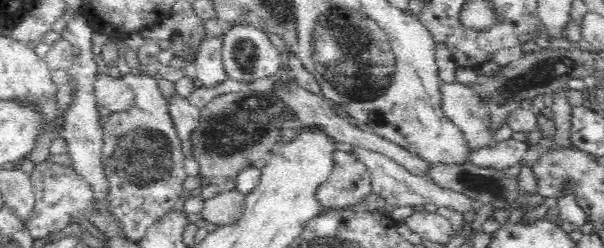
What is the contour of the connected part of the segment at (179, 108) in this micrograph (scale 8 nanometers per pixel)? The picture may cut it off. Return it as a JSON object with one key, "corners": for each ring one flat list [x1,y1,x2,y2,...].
{"corners":[[177,94,168,103,178,137,182,141,190,141,194,132,198,132,201,126,201,110]]}

